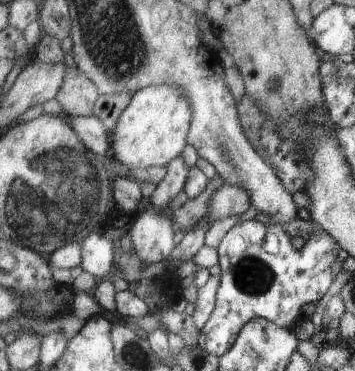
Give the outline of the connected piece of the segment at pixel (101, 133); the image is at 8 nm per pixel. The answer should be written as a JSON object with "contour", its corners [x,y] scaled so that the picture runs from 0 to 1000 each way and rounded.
{"contour":[[[180,307],[186,329],[220,358],[231,383],[270,415],[313,420],[313,361],[293,332],[268,310],[194,313]]]}

